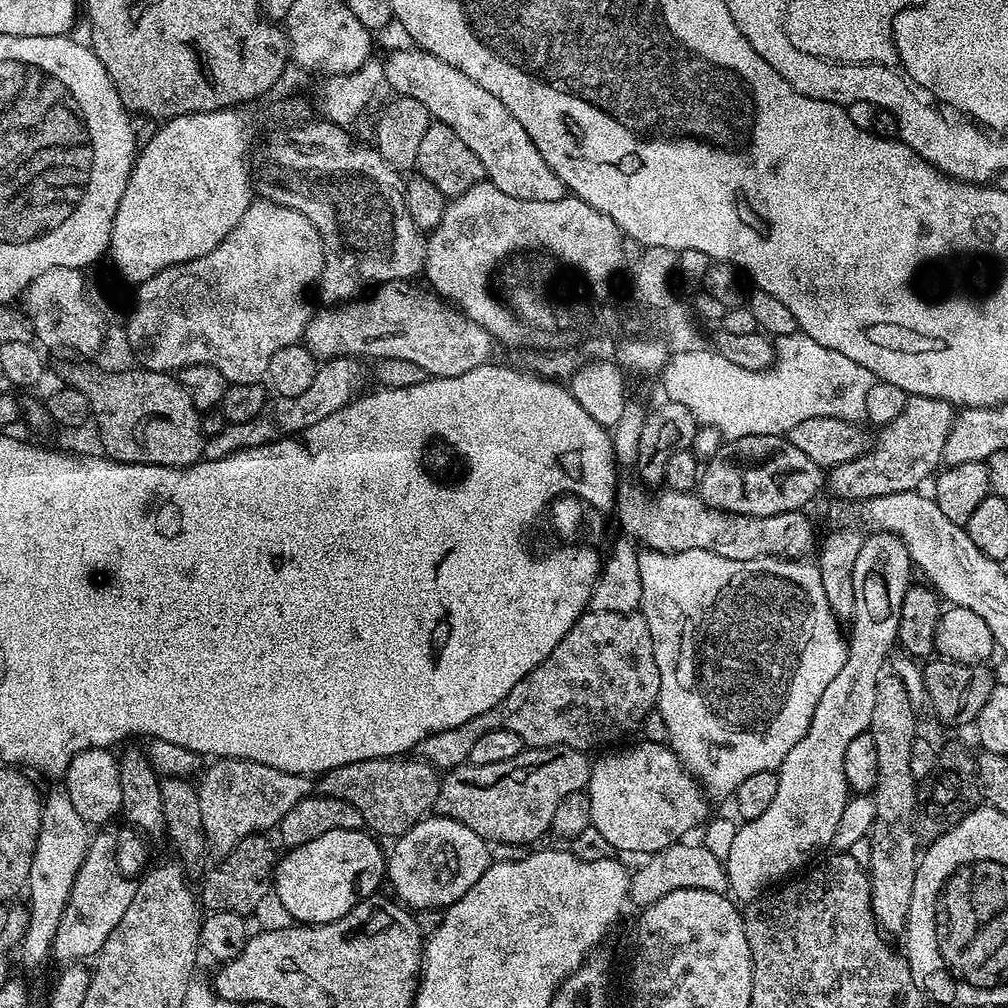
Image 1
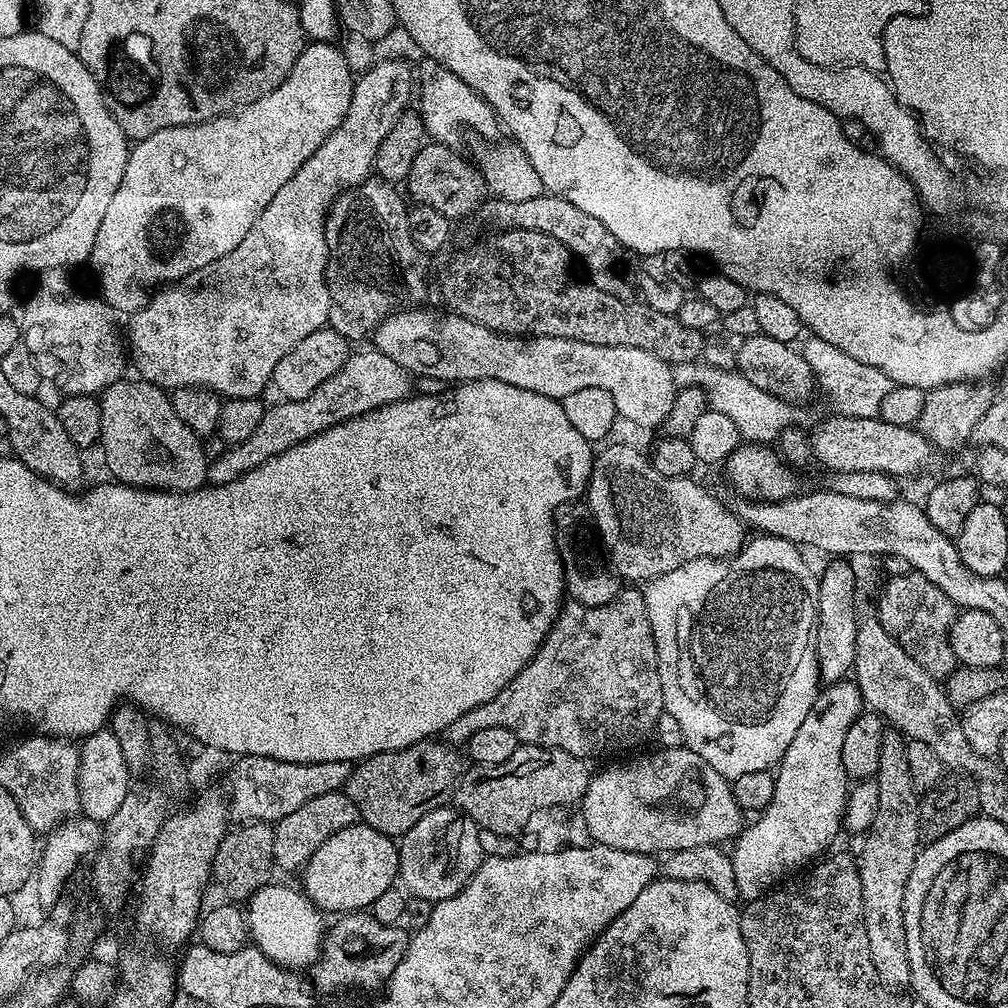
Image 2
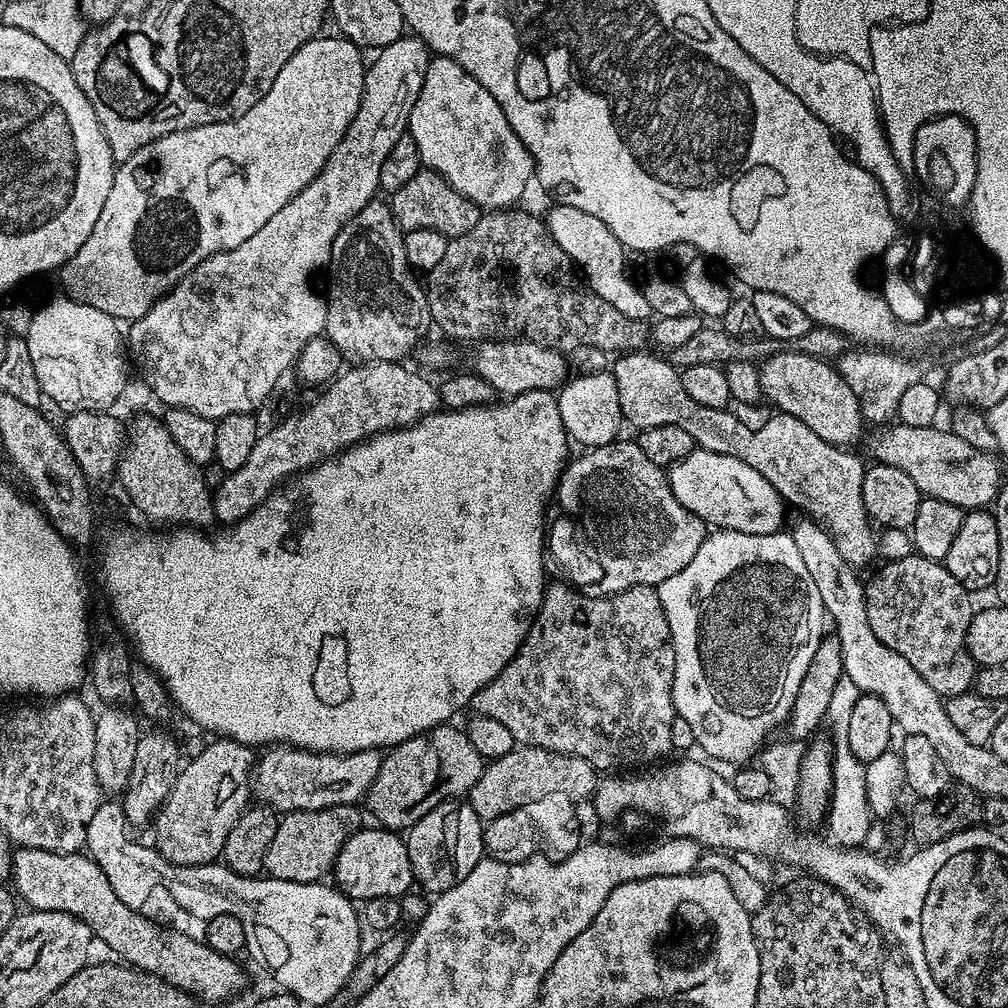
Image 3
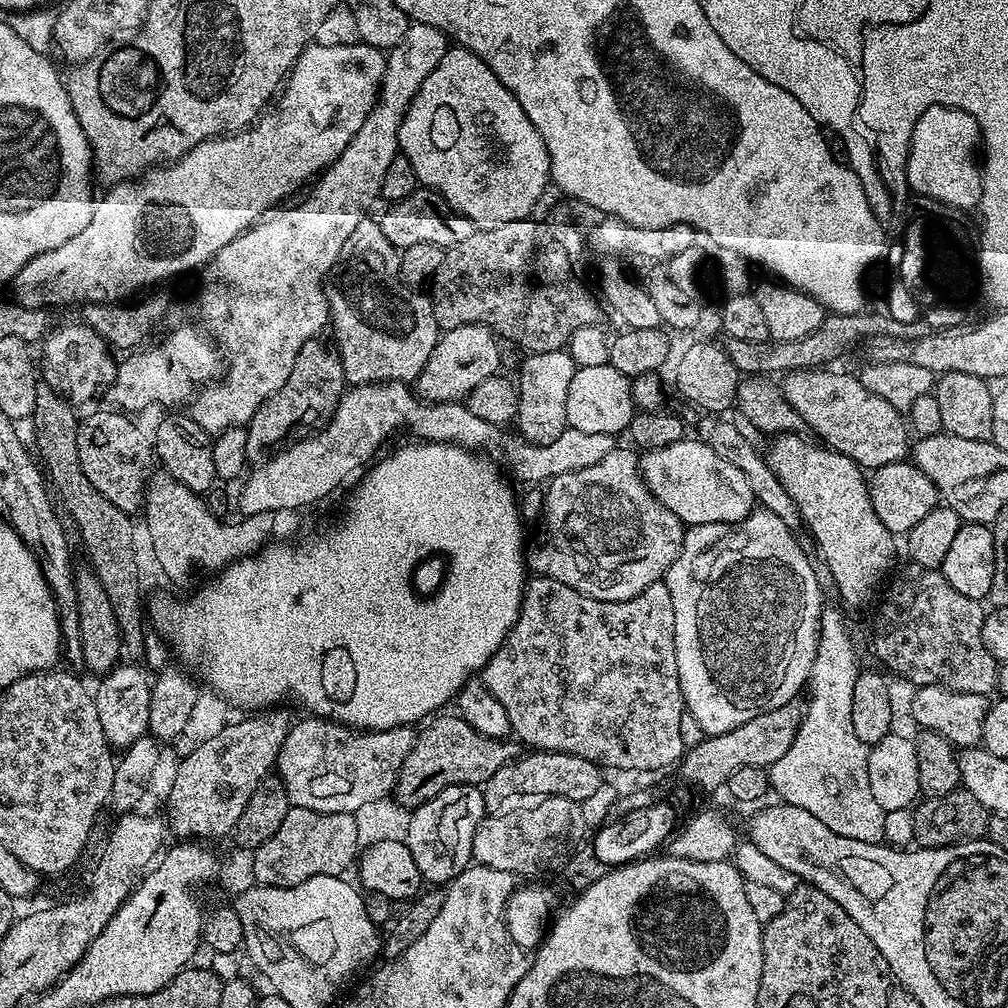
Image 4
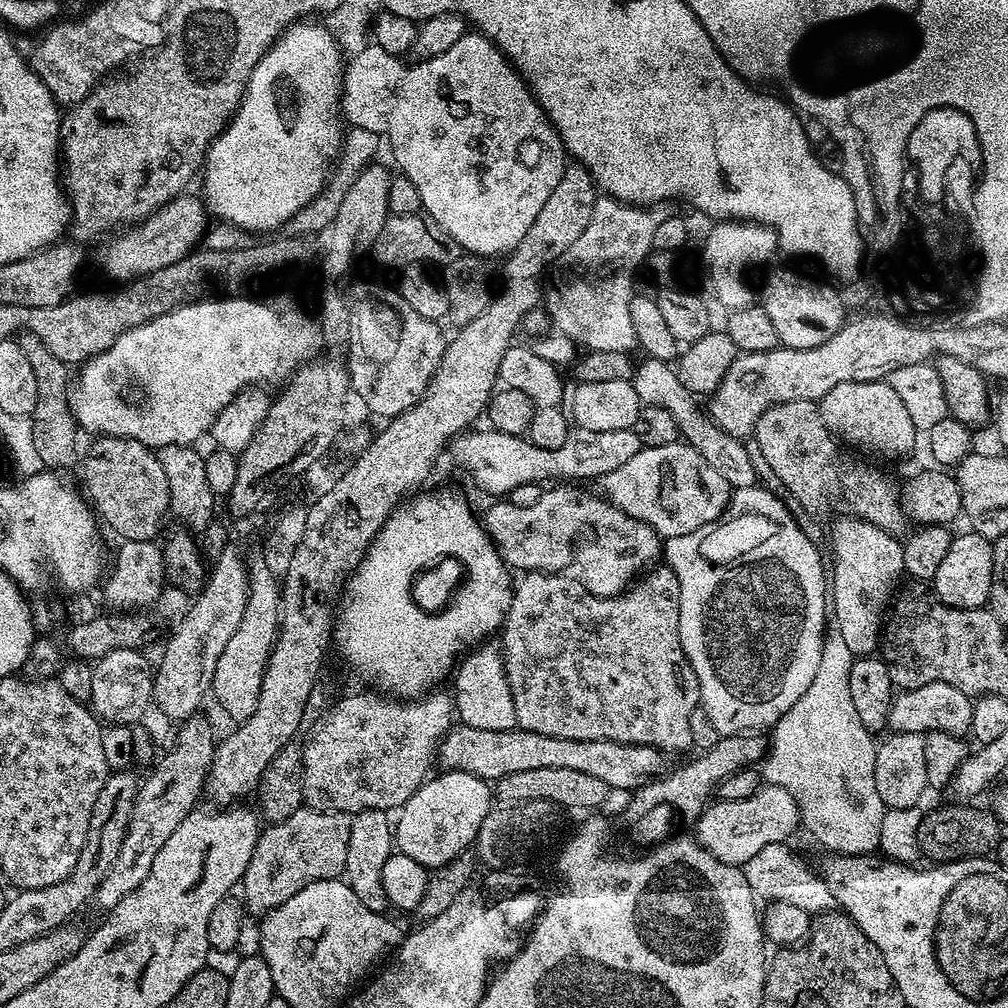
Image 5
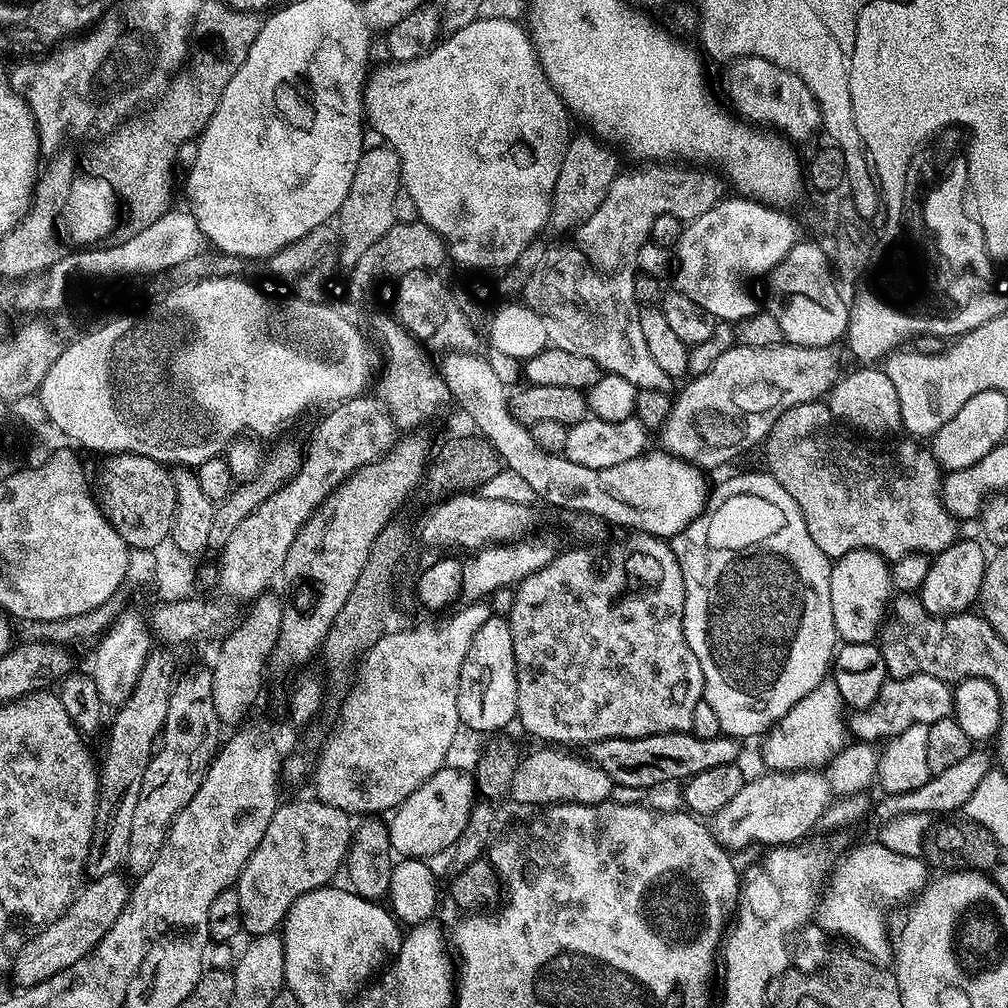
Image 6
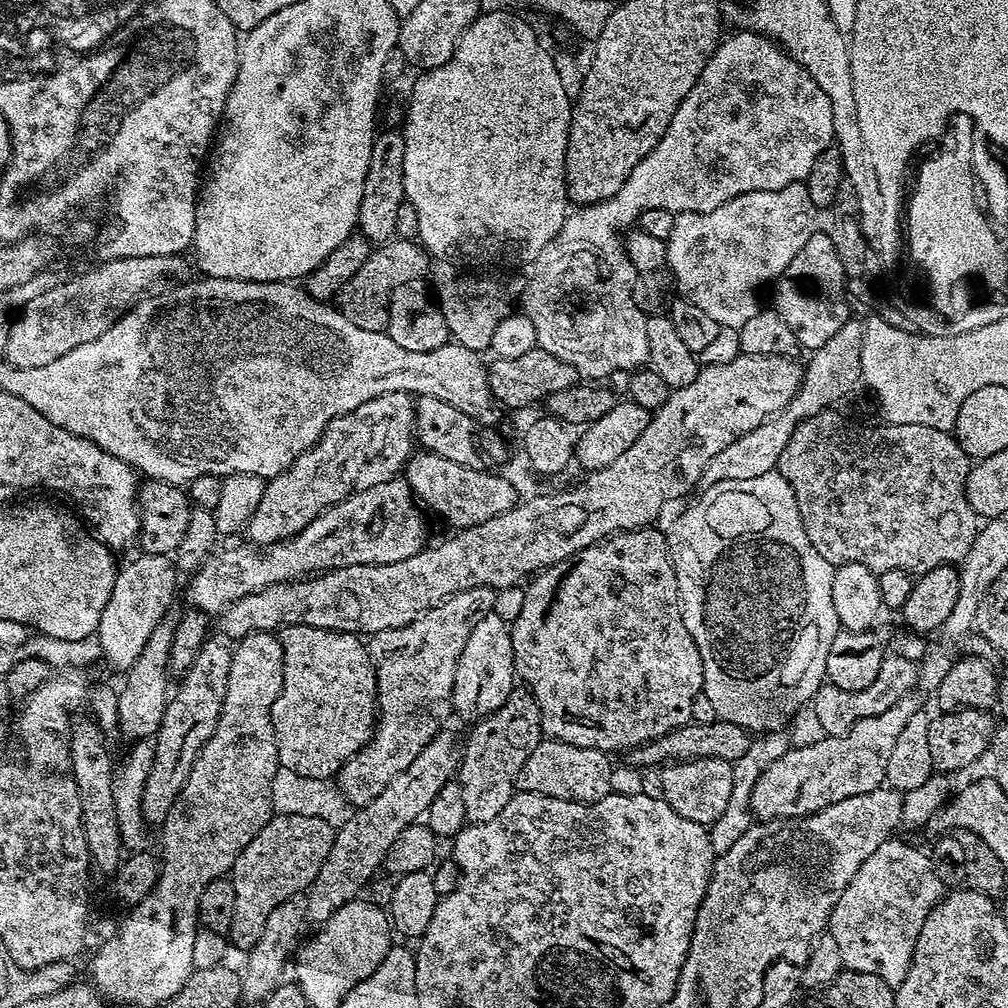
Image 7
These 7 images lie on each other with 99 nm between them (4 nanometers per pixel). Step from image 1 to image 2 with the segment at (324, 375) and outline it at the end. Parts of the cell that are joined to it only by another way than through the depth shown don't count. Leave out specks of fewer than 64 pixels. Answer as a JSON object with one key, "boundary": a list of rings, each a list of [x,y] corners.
{"boundary":[[[375,350],[353,351],[342,368],[332,377],[326,378],[309,397],[302,398],[301,401],[284,400],[273,408],[272,405],[265,407],[262,422],[258,422],[254,434],[250,434],[246,442],[225,447],[223,454],[209,463],[207,483],[213,485],[234,482],[242,474],[262,466],[262,462],[290,450],[290,446],[322,434],[322,430],[330,426],[366,414],[370,410],[378,410],[387,404],[409,399],[413,388],[413,377],[402,366],[398,366],[394,358],[386,358],[386,354]]]}

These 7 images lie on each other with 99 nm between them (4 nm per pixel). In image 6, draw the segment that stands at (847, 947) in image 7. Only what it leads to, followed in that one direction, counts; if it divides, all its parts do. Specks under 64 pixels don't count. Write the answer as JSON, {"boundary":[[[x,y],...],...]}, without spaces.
{"boundary":[[[879,842],[860,844],[835,861],[824,886],[822,902],[816,905],[816,916],[822,918],[825,932],[837,932],[872,963],[887,965],[894,956],[894,940],[890,932],[888,936],[888,920],[880,904],[900,904],[919,896],[929,883],[928,872],[929,865],[920,856],[898,854]]]}

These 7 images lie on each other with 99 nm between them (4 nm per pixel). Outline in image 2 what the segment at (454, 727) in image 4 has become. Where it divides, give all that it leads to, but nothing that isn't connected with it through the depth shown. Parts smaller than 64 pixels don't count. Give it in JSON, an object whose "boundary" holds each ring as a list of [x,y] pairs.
{"boundary":[[[429,738],[397,752],[367,756],[349,771],[343,792],[358,806],[360,820],[382,834],[399,838],[410,831],[427,812],[443,808],[453,799],[460,783],[460,756],[453,745]]]}

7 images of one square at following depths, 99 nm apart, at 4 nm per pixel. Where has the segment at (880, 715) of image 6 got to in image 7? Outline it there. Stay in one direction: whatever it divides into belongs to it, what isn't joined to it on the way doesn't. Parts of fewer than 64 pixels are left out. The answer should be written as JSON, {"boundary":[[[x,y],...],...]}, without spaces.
{"boundary":[[[895,654],[885,655],[882,670],[878,670],[878,678],[866,686],[866,690],[838,690],[838,686],[827,682],[821,684],[810,701],[810,708],[818,716],[825,736],[844,736],[862,718],[870,718],[874,714],[882,714],[894,706],[903,696],[909,695],[918,684],[917,661]]]}

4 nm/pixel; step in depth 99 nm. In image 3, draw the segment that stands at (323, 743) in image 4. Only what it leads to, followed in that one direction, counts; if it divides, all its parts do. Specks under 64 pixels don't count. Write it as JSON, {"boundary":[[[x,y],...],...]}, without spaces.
{"boundary":[[[272,746],[254,764],[254,792],[277,813],[322,810],[339,804],[356,804],[368,795],[380,769],[381,753],[375,748],[361,752],[311,752],[295,746]]]}

